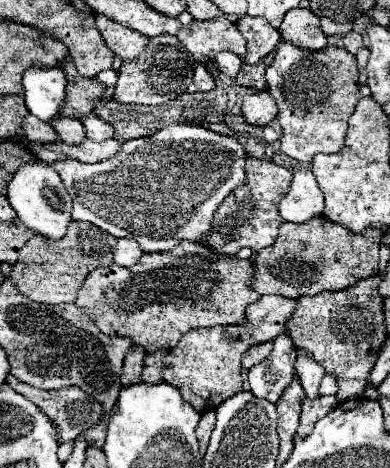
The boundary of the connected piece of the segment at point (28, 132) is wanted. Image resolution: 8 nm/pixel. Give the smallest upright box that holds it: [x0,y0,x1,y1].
[23,114,59,142]

